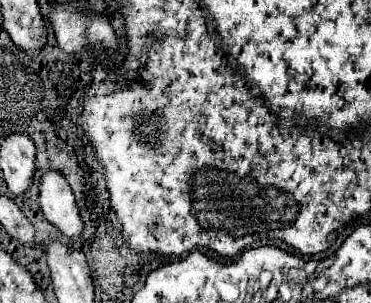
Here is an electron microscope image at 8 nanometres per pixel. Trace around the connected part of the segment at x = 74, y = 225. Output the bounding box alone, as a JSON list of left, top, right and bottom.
[40,169,84,237]

